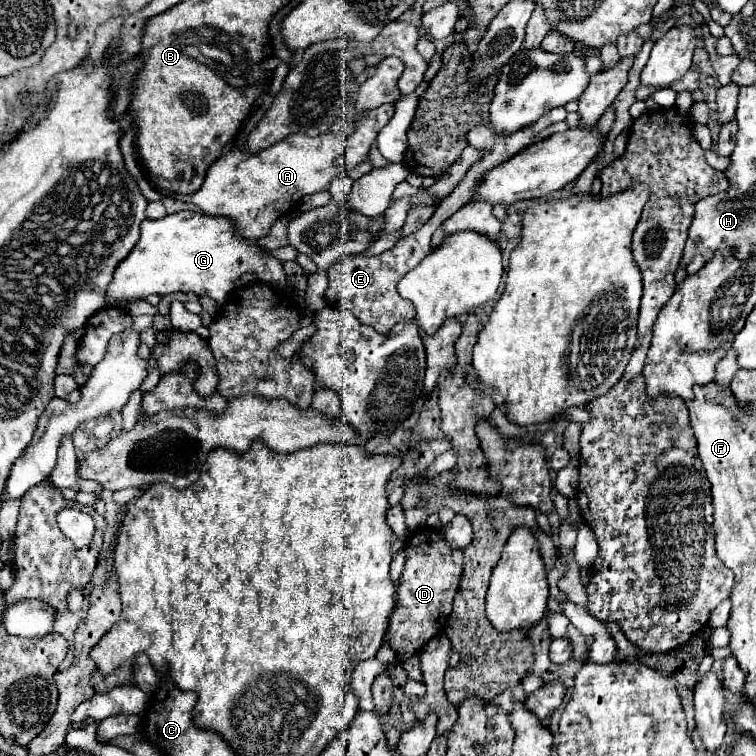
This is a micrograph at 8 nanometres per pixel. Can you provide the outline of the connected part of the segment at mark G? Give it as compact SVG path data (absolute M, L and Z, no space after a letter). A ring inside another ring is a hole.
M182 210L160 220L146 218L140 224L140 240L114 270L114 278L106 290L106 304L134 302L150 294L170 292L192 292L196 296L210 296L218 304L224 304L234 288L234 280L244 272L256 274L268 286L286 290L282 264L268 258L258 246L246 244L236 236L234 224L228 218L214 218L190 210Z

